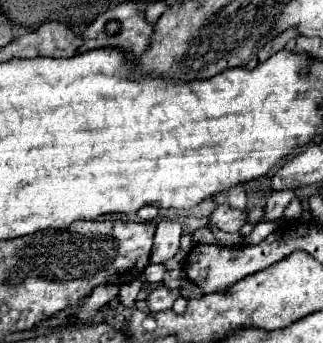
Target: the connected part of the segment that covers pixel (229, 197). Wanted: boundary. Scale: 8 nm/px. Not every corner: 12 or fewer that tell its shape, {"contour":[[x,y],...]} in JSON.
{"contour":[[242,186],[216,194],[218,204],[232,208],[248,208]]}

